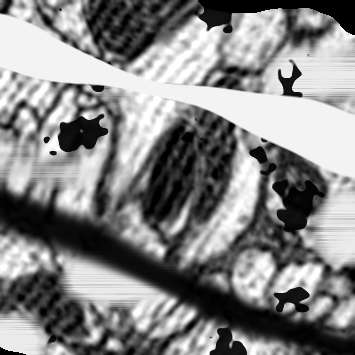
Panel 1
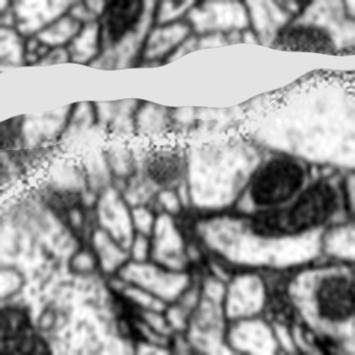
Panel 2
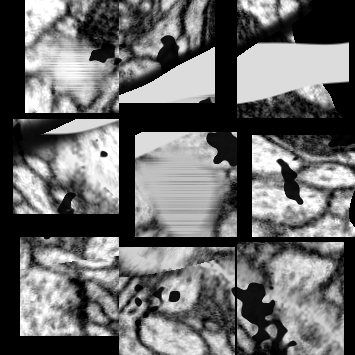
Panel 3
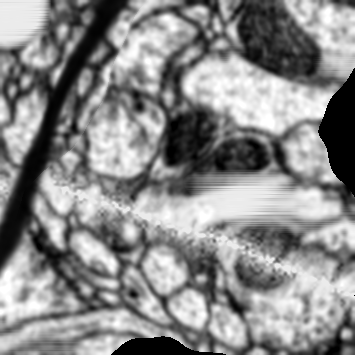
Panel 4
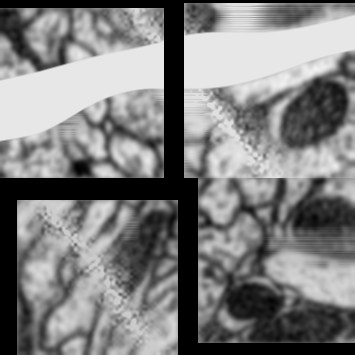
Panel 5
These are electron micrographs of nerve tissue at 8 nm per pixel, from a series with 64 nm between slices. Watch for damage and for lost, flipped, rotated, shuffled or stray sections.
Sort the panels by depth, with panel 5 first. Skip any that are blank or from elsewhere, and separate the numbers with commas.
5, 4, 1, 2, 3

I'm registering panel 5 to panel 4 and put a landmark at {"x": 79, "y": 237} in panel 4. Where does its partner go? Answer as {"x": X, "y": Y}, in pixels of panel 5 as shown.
{"x": 111, "y": 132}

